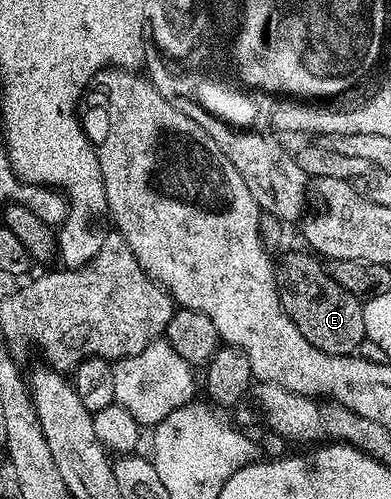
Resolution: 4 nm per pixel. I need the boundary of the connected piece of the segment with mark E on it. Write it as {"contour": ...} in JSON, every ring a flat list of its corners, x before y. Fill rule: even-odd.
{"contour":[[310,252,287,253,278,258,275,282,281,307,293,319,297,331,329,355,352,356,362,346,367,332,363,318,363,301,331,278,324,262],[323,264,323,265,322,265]]}

